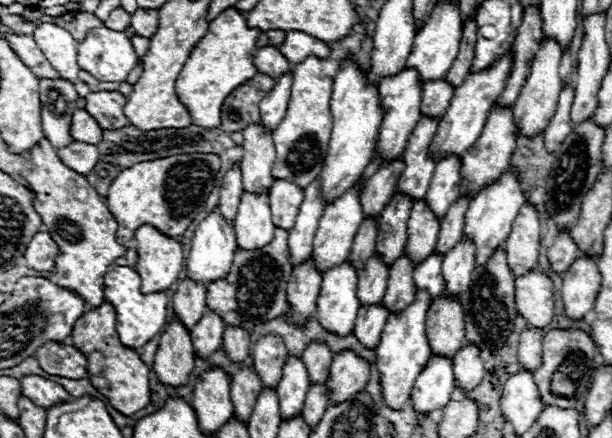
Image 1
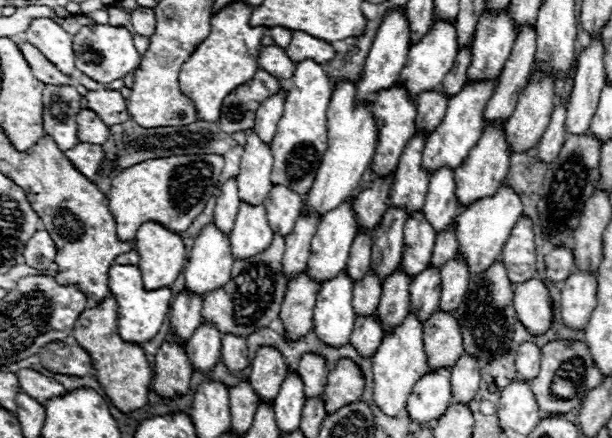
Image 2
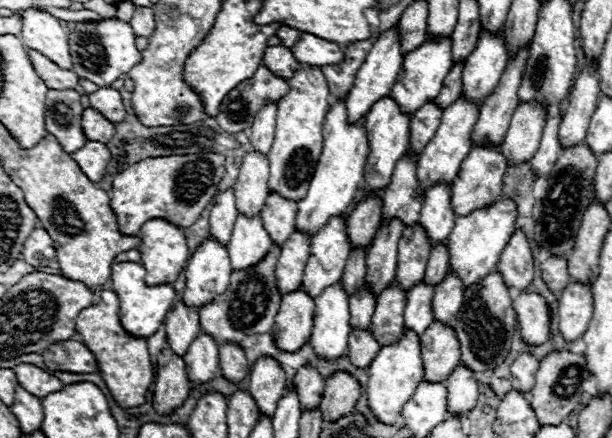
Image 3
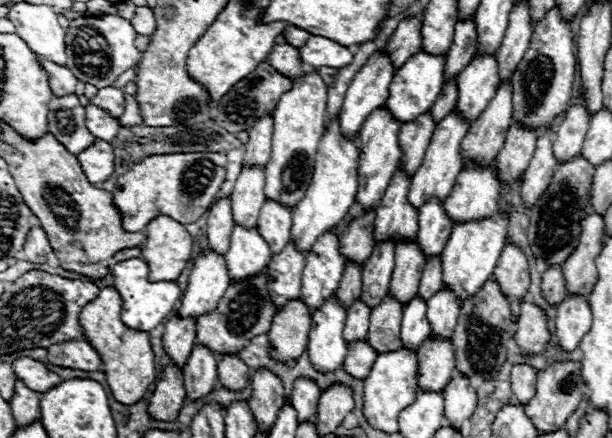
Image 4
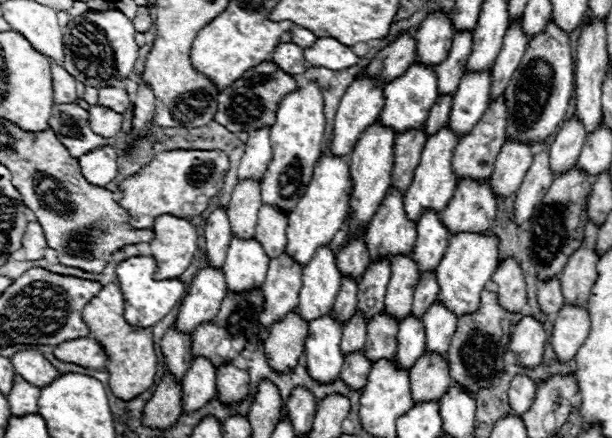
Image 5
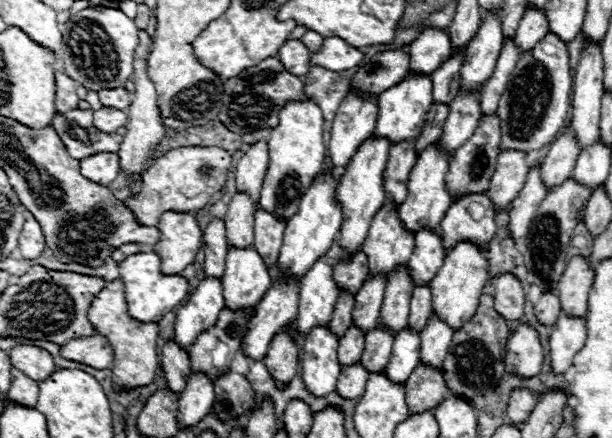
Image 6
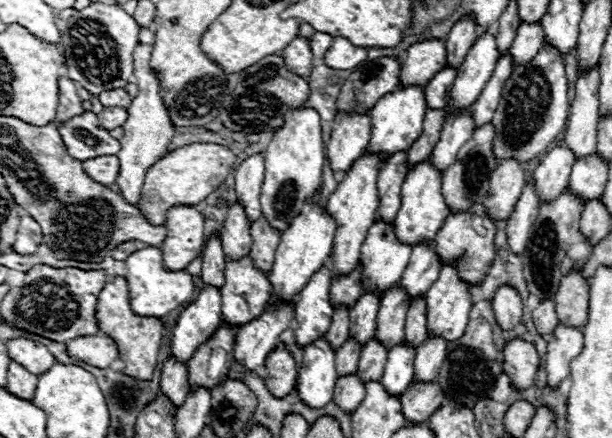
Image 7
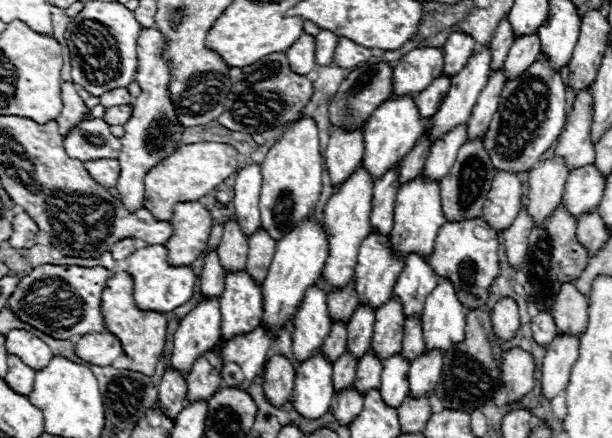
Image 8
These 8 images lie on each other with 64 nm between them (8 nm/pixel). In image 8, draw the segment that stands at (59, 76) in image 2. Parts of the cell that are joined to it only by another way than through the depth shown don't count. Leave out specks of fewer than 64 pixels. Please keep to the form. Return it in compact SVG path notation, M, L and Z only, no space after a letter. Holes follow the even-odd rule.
M62 82L62 112L58 114L56 122L58 122L58 128L62 132L62 136L66 132L70 132L80 120L84 120L90 110L86 108L86 104L80 100L76 88L72 82Z

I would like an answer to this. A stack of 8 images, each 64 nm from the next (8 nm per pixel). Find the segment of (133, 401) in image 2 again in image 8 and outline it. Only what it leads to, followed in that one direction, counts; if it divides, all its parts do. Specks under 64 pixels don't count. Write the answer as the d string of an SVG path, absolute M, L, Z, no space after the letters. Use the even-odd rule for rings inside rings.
M126 272L108 278L106 288L102 292L102 316L106 318L106 330L120 340L124 354L132 358L130 370L152 376L166 342L166 314L138 310L132 298L132 290L132 280Z

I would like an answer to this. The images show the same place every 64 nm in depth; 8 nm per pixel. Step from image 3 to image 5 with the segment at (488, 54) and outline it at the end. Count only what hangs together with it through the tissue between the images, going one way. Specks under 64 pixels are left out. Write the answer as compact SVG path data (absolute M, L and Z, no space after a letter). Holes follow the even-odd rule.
M490 68L482 72L464 72L464 76L460 78L452 102L452 112L448 118L450 128L456 134L460 134L460 138L466 136L486 112L490 104L490 86L492 86Z

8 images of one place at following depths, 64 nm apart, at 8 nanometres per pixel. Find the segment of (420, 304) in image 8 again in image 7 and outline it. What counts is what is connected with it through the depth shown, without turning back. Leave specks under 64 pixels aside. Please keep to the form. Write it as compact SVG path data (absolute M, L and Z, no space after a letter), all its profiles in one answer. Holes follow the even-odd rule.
M416 244L412 248L410 262L402 274L400 284L406 288L410 298L428 292L430 286L436 282L440 272L440 256L436 254L434 244Z

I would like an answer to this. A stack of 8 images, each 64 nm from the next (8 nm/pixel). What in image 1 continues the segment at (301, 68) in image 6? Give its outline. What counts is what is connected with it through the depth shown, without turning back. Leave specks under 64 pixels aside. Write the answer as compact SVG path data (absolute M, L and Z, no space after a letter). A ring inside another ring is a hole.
M272 46L260 48L254 54L254 66L258 68L258 72L270 76L270 78L278 78L284 72L290 72L290 62Z

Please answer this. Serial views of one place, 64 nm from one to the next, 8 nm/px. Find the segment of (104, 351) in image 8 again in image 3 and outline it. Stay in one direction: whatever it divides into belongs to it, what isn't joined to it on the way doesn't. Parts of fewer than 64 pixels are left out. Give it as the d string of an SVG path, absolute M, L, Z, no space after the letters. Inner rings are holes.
M76 340L50 344L48 350L42 350L42 358L50 370L62 370L74 374L90 374L98 370L94 354L82 342Z

